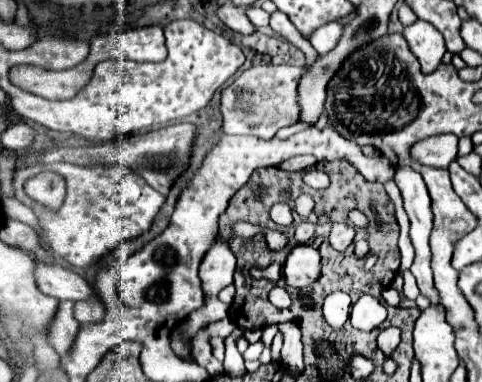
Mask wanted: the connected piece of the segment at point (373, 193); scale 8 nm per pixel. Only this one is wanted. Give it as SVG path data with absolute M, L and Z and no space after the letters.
M335 160L335 162L319 162L321 170L327 172L327 176L331 178L331 184L329 188L323 190L315 190L307 188L305 186L305 192L310 192L315 201L315 207L309 215L309 221L315 226L322 227L317 224L320 216L329 216L331 222L349 222L349 212L355 208L355 202L353 202L353 196L357 196L359 200L377 200L377 204L387 204L387 220L393 220L393 206L391 206L391 200L389 196L385 194L385 188L383 184L371 184L367 180L363 180L363 176L359 176L359 172L355 170L353 164L347 164L347 160Z

